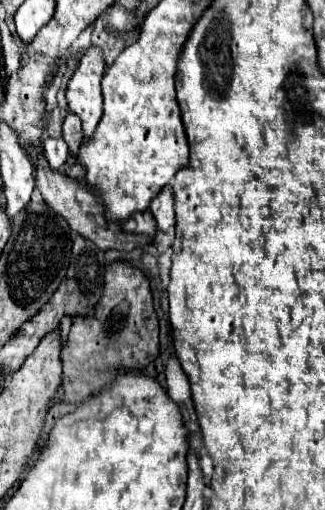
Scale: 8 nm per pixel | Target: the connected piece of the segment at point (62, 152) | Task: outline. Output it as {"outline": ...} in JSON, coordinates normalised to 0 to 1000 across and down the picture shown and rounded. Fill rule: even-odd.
{"outline":[[[138,271],[132,302],[163,333],[191,337],[212,306],[212,292],[194,271]]]}

